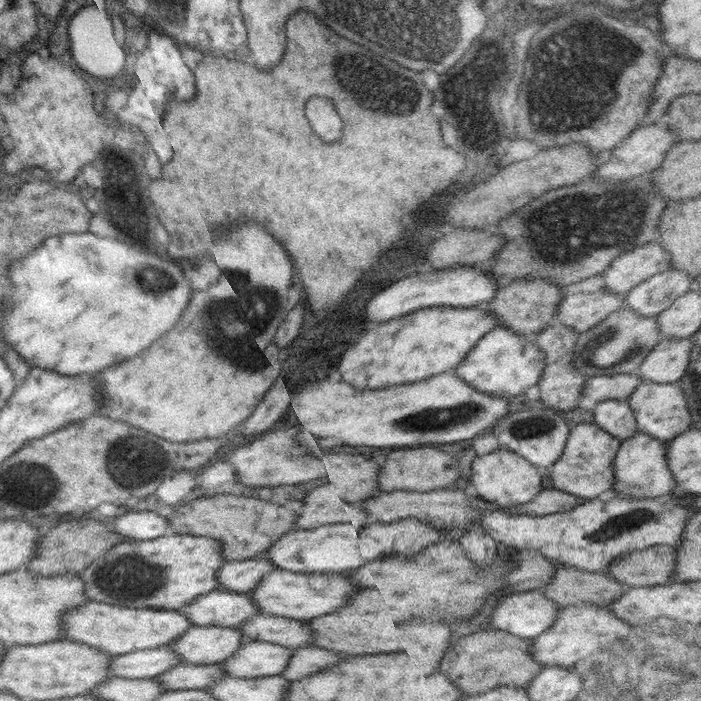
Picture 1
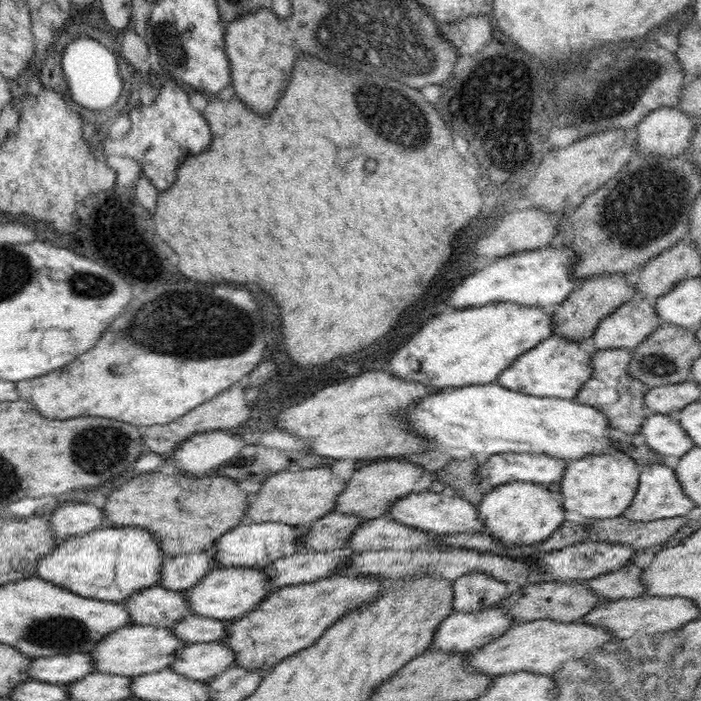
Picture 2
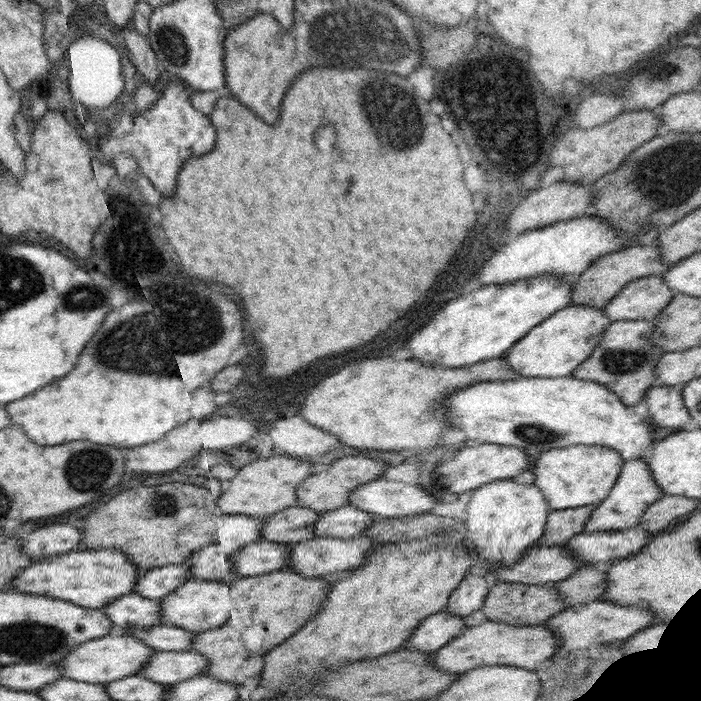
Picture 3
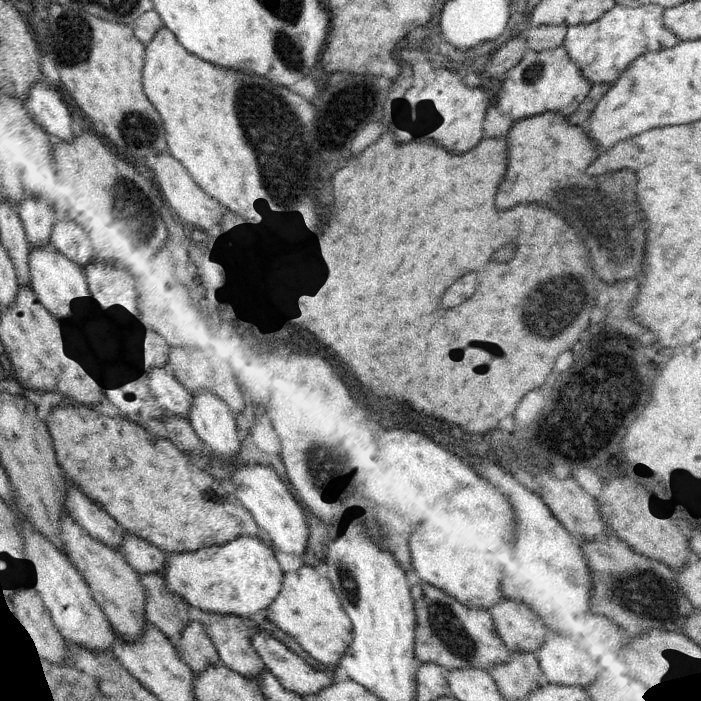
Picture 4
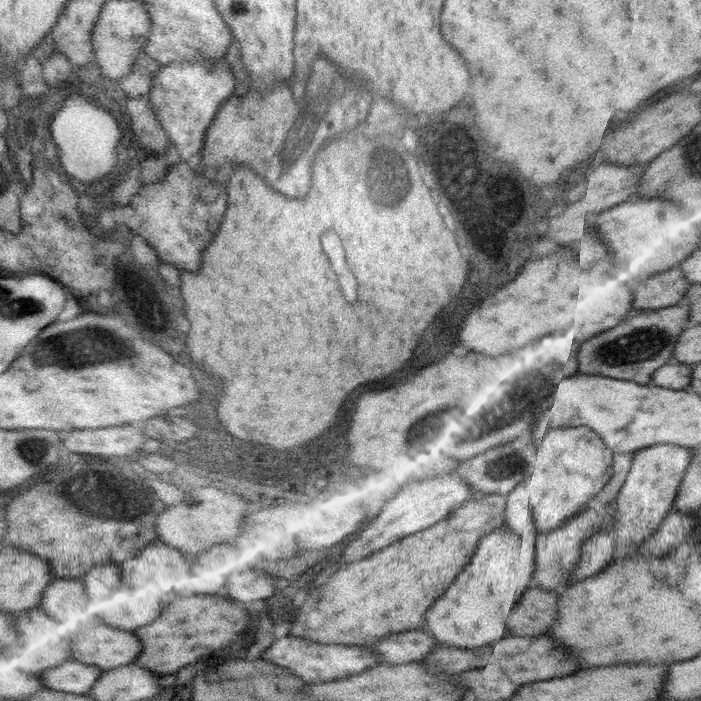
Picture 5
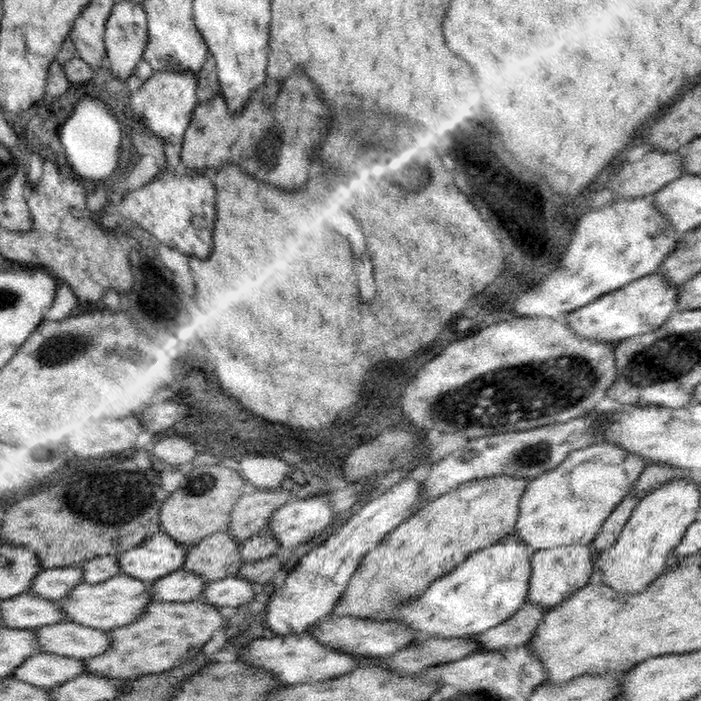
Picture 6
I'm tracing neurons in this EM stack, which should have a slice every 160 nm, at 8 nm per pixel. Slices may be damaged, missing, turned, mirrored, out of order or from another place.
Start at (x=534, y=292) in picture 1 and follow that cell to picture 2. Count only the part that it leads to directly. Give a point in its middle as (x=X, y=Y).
(x=595, y=298)

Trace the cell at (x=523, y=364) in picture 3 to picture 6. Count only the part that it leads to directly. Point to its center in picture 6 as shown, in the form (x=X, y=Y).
(x=644, y=305)

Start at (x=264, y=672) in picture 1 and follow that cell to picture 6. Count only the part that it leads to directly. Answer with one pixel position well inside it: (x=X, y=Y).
(x=65, y=638)

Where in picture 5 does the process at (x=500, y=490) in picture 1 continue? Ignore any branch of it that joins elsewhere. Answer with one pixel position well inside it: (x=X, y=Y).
(x=490, y=594)

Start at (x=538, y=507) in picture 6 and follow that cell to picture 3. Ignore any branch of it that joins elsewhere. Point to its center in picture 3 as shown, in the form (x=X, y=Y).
(x=574, y=477)

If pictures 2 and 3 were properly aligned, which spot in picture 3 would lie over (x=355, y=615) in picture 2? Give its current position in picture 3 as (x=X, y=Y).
(x=356, y=601)

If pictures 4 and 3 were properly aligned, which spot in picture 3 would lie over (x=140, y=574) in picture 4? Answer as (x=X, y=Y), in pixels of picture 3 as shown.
(x=464, y=622)

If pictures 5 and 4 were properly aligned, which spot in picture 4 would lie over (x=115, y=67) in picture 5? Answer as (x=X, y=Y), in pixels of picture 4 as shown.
(x=532, y=21)

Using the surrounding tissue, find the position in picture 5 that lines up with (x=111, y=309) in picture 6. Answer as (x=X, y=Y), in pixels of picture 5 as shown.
(x=106, y=322)

